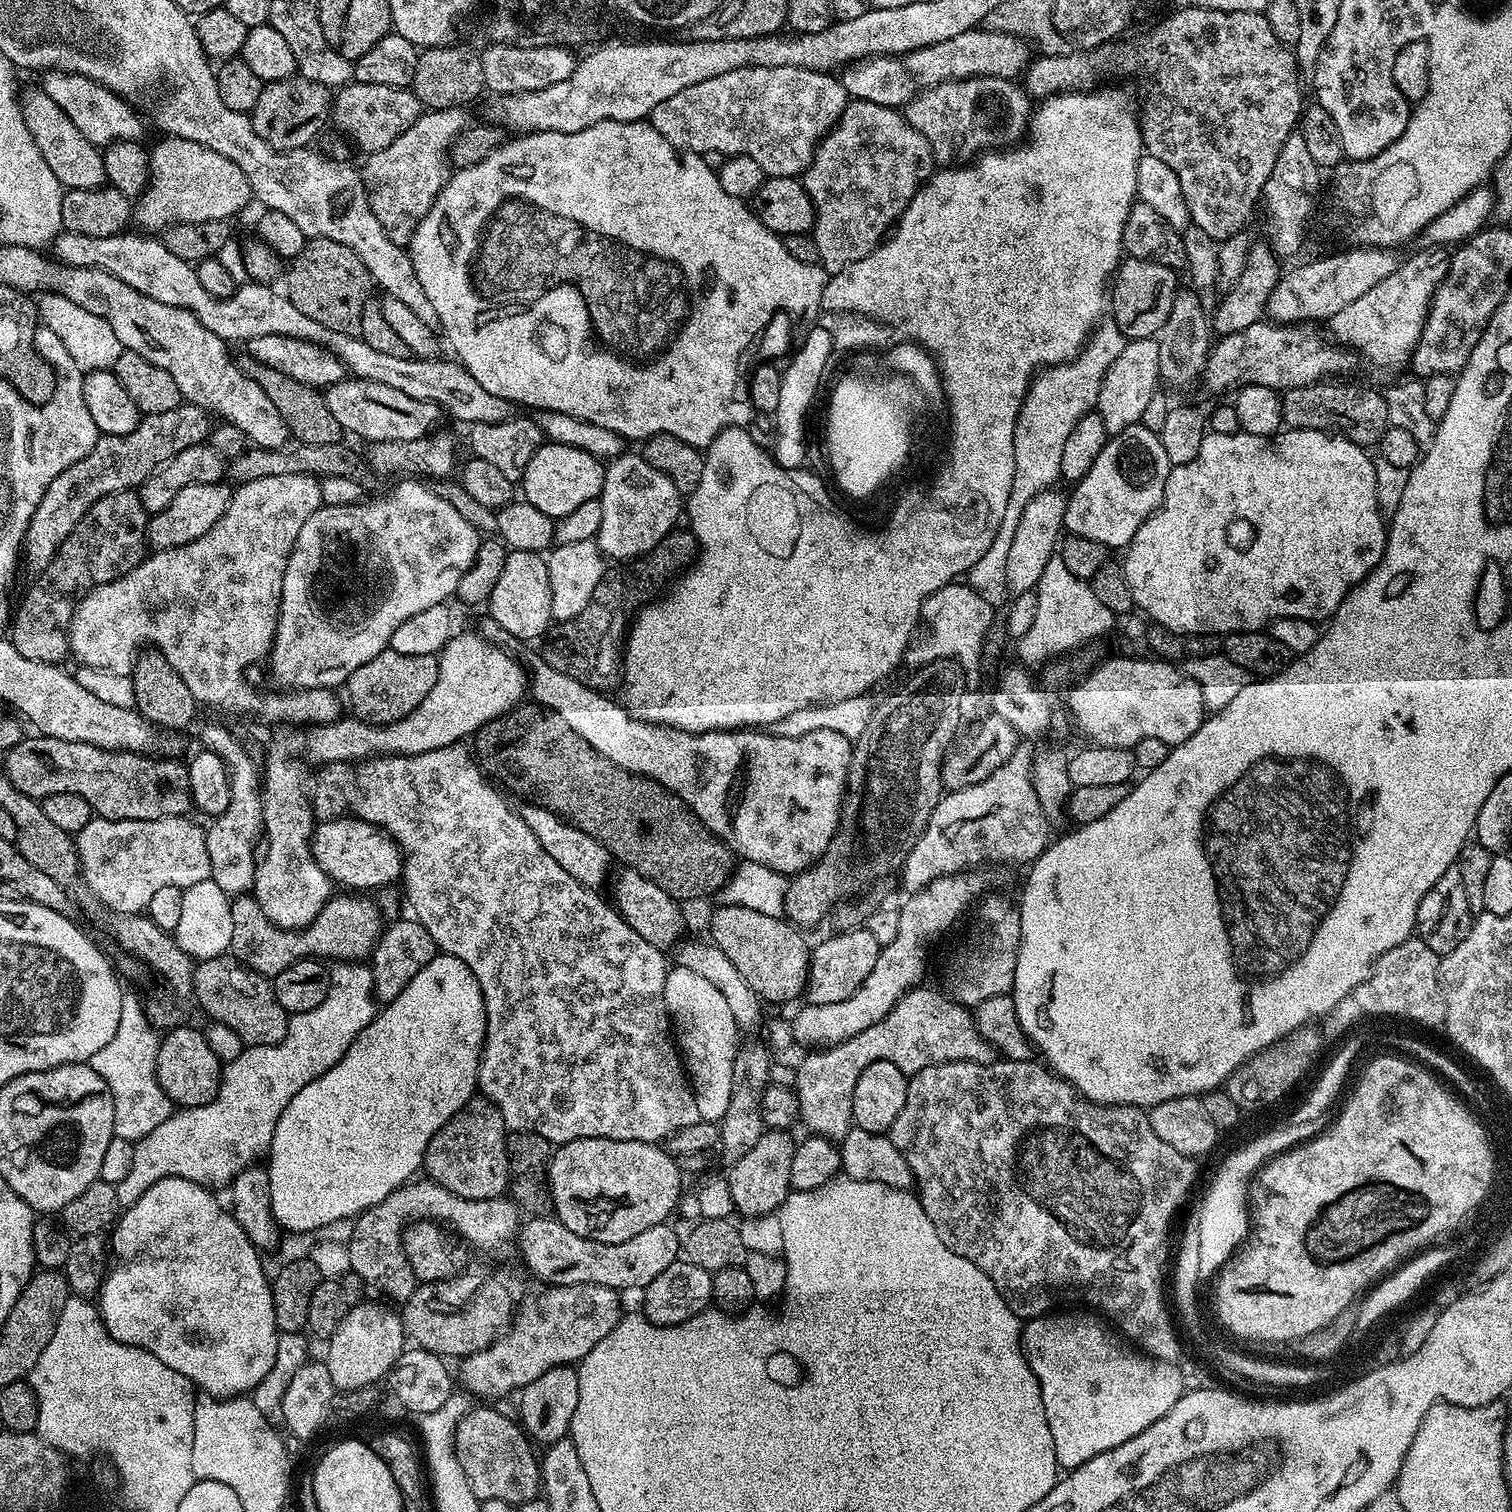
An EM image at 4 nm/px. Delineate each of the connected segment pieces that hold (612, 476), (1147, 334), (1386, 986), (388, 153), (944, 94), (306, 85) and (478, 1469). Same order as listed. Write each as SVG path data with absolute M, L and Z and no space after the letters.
M631 450L623 454L613 456L607 461L604 470L604 485L599 494L599 502L602 506L602 526L596 535L596 547L609 561L631 562L646 555L662 538L666 538L668 533L677 527L676 519L682 516L682 493L674 482L662 470L658 470L642 454L636 456Z
M1128 256L1114 273L1110 284L1110 319L1117 324L1127 341L1153 339L1164 329L1178 291L1177 269Z
M1413 938L1386 950L1375 961L1374 970L1369 971L1354 993L1355 1007L1369 1011L1374 1018L1380 1016L1405 1016L1420 1024L1443 1025L1444 995L1440 992L1440 956L1426 942Z
M464 108L425 111L390 146L367 157L368 161L362 167L364 187L374 218L382 222L382 230L386 230L386 238L390 238L390 242L406 246L412 241L418 222L422 222L434 198L438 198L447 184L450 175L448 148L455 136L469 127L470 119L466 113Z
M1006 76L947 80L945 84L918 93L903 109L904 117L918 134L927 138L933 157L941 165L968 162L977 154L1015 145L1025 135L1034 111L1034 100L1016 83L1015 79Z
M294 75L285 80L270 80L265 83L254 110L250 113L252 129L262 142L266 142L279 152L289 152L295 148L309 147L312 139L320 132L320 127L330 120L333 93L318 82L310 82L302 75Z
M492 1406L480 1407L484 1408L473 1407L461 1418L454 1434L458 1466L462 1466L466 1482L470 1482L470 1490L474 1490L476 1499L481 1502L497 1500L500 1504L519 1506L537 1499L542 1492L541 1461L537 1453L532 1453L533 1445L523 1427L513 1417L512 1421L488 1408Z

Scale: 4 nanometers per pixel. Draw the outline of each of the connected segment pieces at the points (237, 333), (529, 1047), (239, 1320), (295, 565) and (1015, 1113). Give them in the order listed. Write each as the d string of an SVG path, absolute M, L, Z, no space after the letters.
M64 230L52 241L50 252L59 263L69 264L75 268L106 270L106 274L122 278L126 286L134 286L138 294L146 294L146 298L166 302L166 306L178 306L190 310L196 315L198 322L206 326L206 330L218 334L218 338L222 338L225 342L233 342L232 340L247 342L262 334L282 334L320 344L324 348L329 348L355 379L382 382L382 386L390 386L410 398L418 398L422 402L434 402L447 415L449 412L454 419L461 420L465 426L497 424L499 420L507 420L513 415L512 404L490 394L490 390L482 390L479 382L455 359L417 359L411 354L406 358L393 358L391 354L382 354L366 346L364 340L350 334L338 334L338 330L326 330L322 322L314 322L314 318L302 314L302 310L298 310L298 306L294 306L294 302L290 302L290 298L283 291L275 292L275 287L266 284L241 283L230 298L225 300L214 298L206 294L202 286L198 286L195 267L175 254L170 254L163 239L152 234L134 236L130 233L110 238L90 238L90 234Z
M453 746L413 756L373 756L359 765L355 787L358 789L358 796L361 796L361 800L357 799L354 804L355 815L381 828L396 841L403 853L402 885L404 884L404 892L408 895L408 904L412 907L411 915L428 931L430 938L434 938L437 949L443 955L466 962L474 978L478 978L486 1014L486 1035L484 1053L480 1056L478 1088L490 1102L494 1102L494 1106L498 1106L505 1125L511 1131L542 1134L542 1138L552 1141L556 1146L578 1138L595 1136L655 1144L667 1141L673 1133L701 1121L664 1001L664 987L669 970L669 965L664 964L665 953L650 946L650 942L646 942L642 934L635 932L609 901L607 904L602 897L596 896L600 894L593 889L583 888L577 880L570 878L570 874L566 874L566 870L562 870L562 866L558 866L558 862L554 862L554 858L550 858L550 854L546 854L546 850L542 850L542 845L538 838L534 838L530 826L526 826L515 807L512 809L495 792L497 789L486 779L469 749L467 752L464 746Z
M167 1176L149 1186L136 1203L129 1205L119 1215L111 1229L110 1235L112 1236L108 1238L110 1256L111 1259L113 1256L114 1262L109 1265L101 1281L96 1305L107 1332L116 1341L126 1345L138 1346L140 1349L154 1354L160 1362L165 1363L172 1370L177 1370L205 1395L213 1396L216 1399L231 1399L234 1396L253 1391L264 1376L270 1372L276 1358L279 1331L274 1322L271 1281L268 1273L266 1274L264 1270L259 1249L256 1249L250 1242L249 1236L242 1230L242 1226L238 1225L231 1211L225 1205L223 1208L208 1192L211 1191L203 1184L195 1184L186 1178Z
M404 478L393 492L380 496L377 500L365 499L363 502L350 505L321 506L317 512L310 514L306 522L302 522L302 530L298 530L298 538L294 542L294 550L290 554L290 562L286 562L286 574L282 578L282 598L280 599L280 617L276 623L276 636L272 640L272 676L277 680L279 687L284 690L307 690L310 688L327 688L336 690L336 687L347 685L348 676L358 666L366 666L370 658L382 654L389 647L389 640L404 622L430 610L431 607L445 603L455 597L458 578L470 570L474 558L478 554L482 543L481 533L474 525L458 514L458 510L450 502L440 496L439 491L427 488L416 478Z
M1001 1059L990 1064L955 1060L949 1064L926 1066L911 1073L906 1090L906 1106L902 1106L902 1114L894 1118L890 1135L894 1146L898 1146L902 1158L906 1158L910 1166L920 1205L926 1210L930 1222L934 1222L938 1238L942 1238L942 1242L946 1242L946 1246L954 1250L954 1254L962 1254L962 1258L974 1262L974 1266L981 1268L1003 1294L1010 1310L1014 1310L1016 1316L1021 1318L1043 1316L1051 1313L1052 1305L1056 1303L1072 1306L1077 1300L1080 1304L1089 1304L1090 1307L1097 1308L1092 1310L1101 1317L1109 1316L1104 1318L1111 1321L1139 1351L1151 1356L1152 1359L1179 1361L1180 1340L1176 1337L1178 1328L1174 1323L1169 1301L1166 1299L1166 1269L1170 1264L1168 1231L1172 1228L1172 1219L1175 1218L1180 1203L1187 1198L1188 1191L1196 1180L1197 1161L1186 1154L1178 1154L1174 1146L1162 1142L1162 1138L1154 1134L1154 1126L1150 1126L1148 1112L1145 1109L1136 1108L1132 1104L1096 1104L1092 1100L1085 1100L1067 1080L1063 1080L1061 1076L1035 1059Z

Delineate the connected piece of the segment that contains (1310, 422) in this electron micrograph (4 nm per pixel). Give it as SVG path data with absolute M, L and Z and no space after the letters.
M1317 382L1287 389L1280 397L1283 423L1288 428L1331 430L1365 450L1371 449L1371 444L1372 447L1379 445L1384 432L1390 427L1383 391L1375 392L1364 384L1340 383L1344 382Z

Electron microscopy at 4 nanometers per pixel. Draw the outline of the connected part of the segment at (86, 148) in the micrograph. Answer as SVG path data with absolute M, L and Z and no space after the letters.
M36 90L29 100L23 101L24 121L42 154L46 158L46 166L54 170L54 178L64 185L65 189L94 190L105 187L106 166L104 153L97 145L92 144L74 126L74 122L43 90Z

